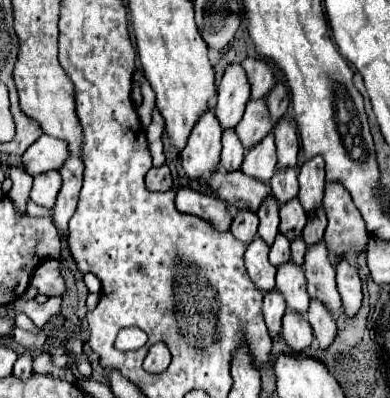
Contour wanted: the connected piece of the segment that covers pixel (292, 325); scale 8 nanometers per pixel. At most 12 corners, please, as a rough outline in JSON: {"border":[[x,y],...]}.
{"border":[[286,310],[282,336],[294,354],[312,342],[310,322]]}

